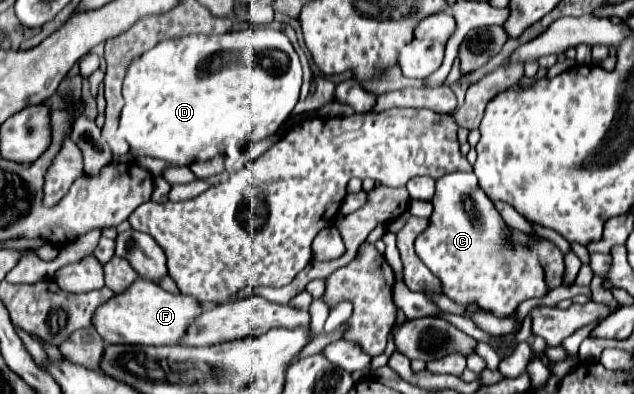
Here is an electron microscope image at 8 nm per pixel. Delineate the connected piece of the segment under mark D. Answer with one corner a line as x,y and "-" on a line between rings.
247,28
247,30
239,30
239,32
227,32
227,34
219,34
219,36
207,36
207,34
193,34
193,36
185,36
185,38
171,38
171,40
161,40
157,46
153,46
151,50
139,54
137,58
131,60
125,80
123,80
123,110
121,110
121,118
119,118
119,130
121,136
127,140
127,144
131,146
131,156
137,158
159,158
169,162
171,166
191,166
195,162
207,162
213,160
219,154
227,154
233,150
243,150
247,144
255,142
255,140
263,140
271,134
275,134
279,130
279,126
289,118
289,114
293,112
297,100
299,100
299,90
301,90
301,62
297,52
293,50
289,38
273,28

